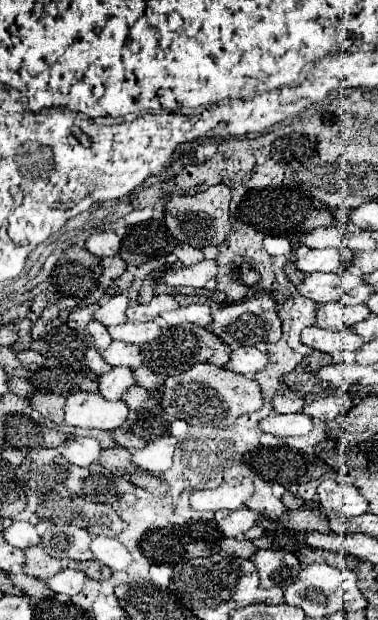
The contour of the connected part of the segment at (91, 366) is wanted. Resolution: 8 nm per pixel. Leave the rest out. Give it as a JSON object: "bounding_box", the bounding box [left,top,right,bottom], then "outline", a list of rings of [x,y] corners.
{"bounding_box":[29,316,111,396],"outline":[[[61,316],[49,318],[49,320],[41,318],[35,322],[31,348],[45,358],[45,364],[41,366],[41,370],[37,370],[29,378],[35,390],[45,390],[61,396],[69,392],[97,392],[97,378],[111,368],[95,350],[95,344],[87,334],[87,330],[69,328],[69,324],[61,320]]]}

